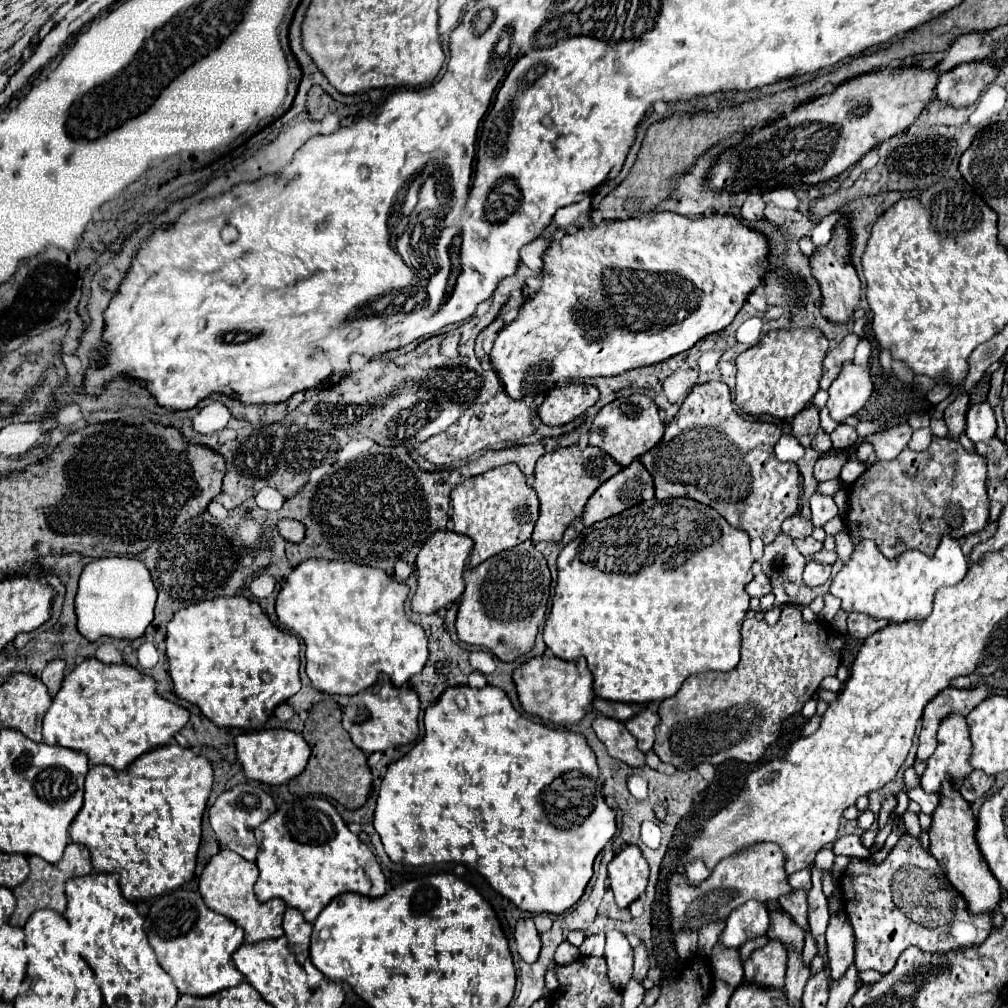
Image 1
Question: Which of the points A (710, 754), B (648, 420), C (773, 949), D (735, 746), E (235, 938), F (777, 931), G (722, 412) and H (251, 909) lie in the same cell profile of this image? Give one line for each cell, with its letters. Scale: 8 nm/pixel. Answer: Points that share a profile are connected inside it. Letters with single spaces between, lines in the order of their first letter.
A D
B
C
E
F
G
H

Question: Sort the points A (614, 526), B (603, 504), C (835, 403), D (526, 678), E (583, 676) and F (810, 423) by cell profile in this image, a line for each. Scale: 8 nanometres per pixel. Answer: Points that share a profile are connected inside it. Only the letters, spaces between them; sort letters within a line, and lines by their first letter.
A
B
C
D E
F

